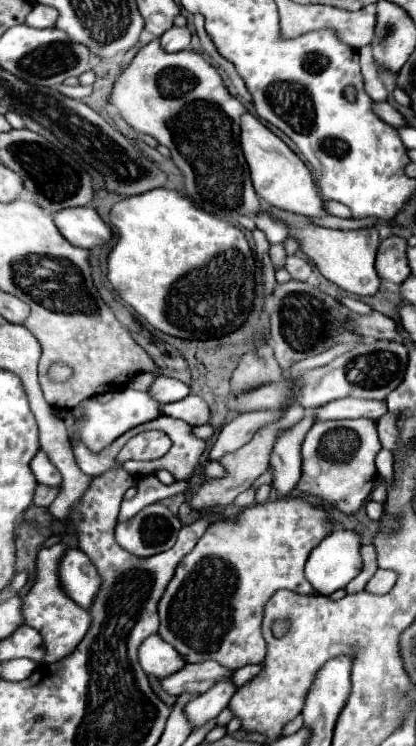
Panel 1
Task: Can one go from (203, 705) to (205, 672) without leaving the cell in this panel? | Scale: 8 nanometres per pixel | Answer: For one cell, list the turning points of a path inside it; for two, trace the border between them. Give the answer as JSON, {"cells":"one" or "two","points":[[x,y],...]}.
{"cells":"two","points":[[198,694],[206,693],[209,689],[212,689],[213,685],[216,685],[223,677],[228,677],[229,675],[233,674]]}

